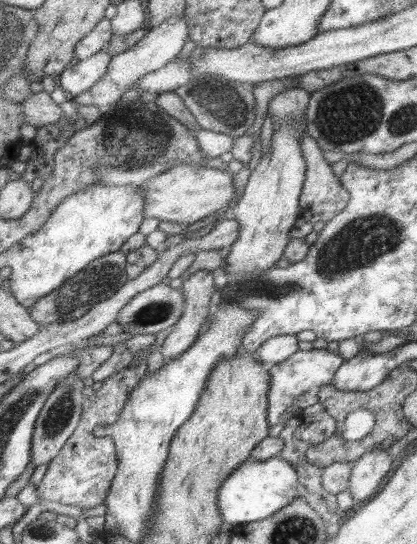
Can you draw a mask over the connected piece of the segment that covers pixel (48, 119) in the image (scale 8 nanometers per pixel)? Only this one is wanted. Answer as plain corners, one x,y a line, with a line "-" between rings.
31,92
28,97
20,102
23,123
38,129
40,126
57,123
61,119
60,106
50,99
46,92

